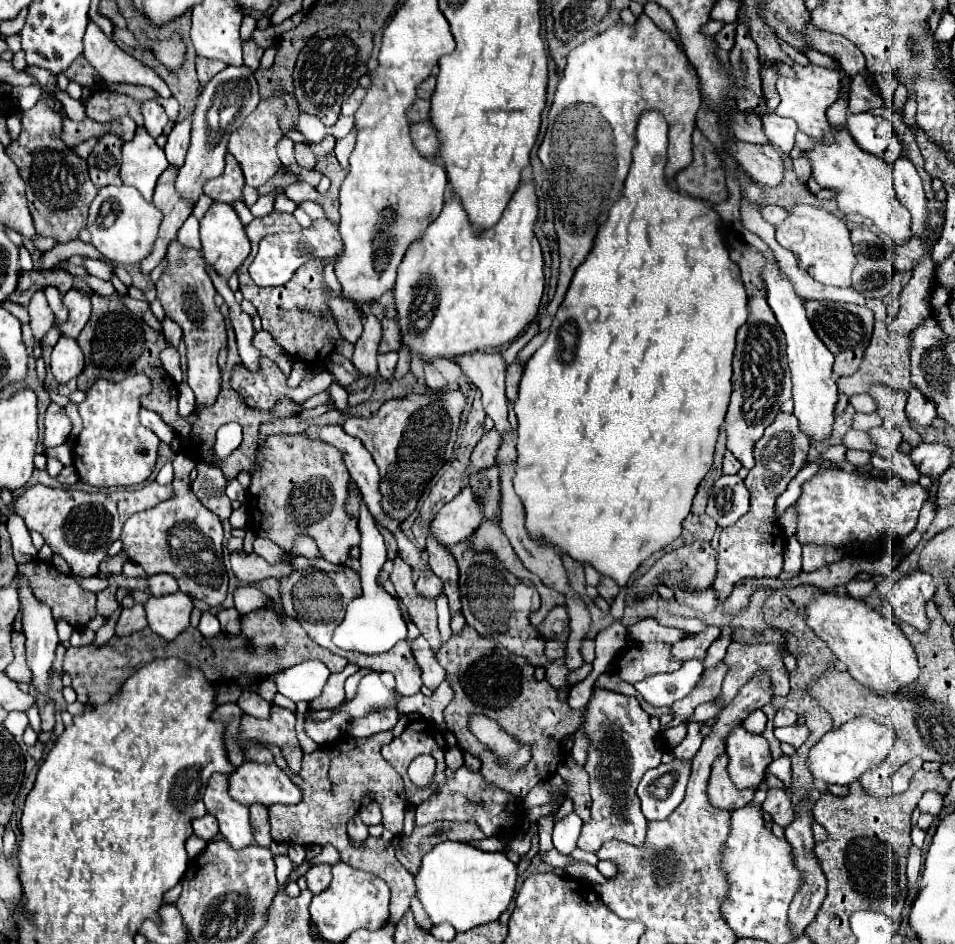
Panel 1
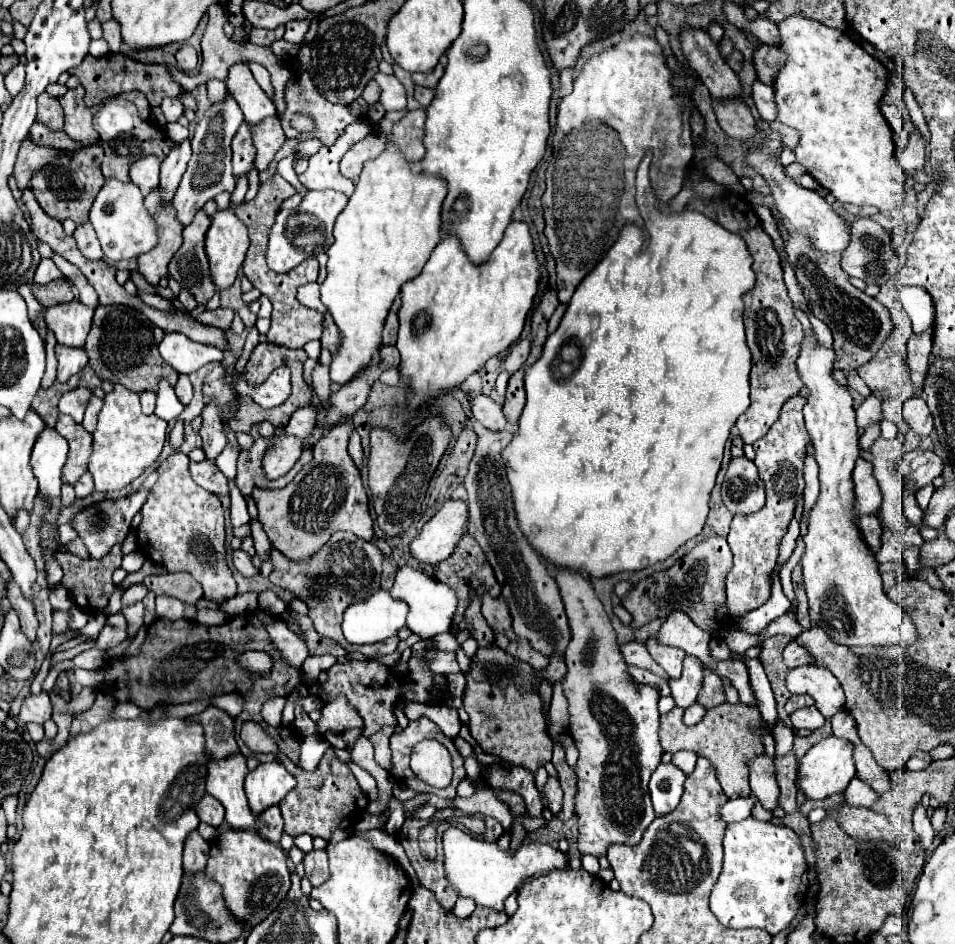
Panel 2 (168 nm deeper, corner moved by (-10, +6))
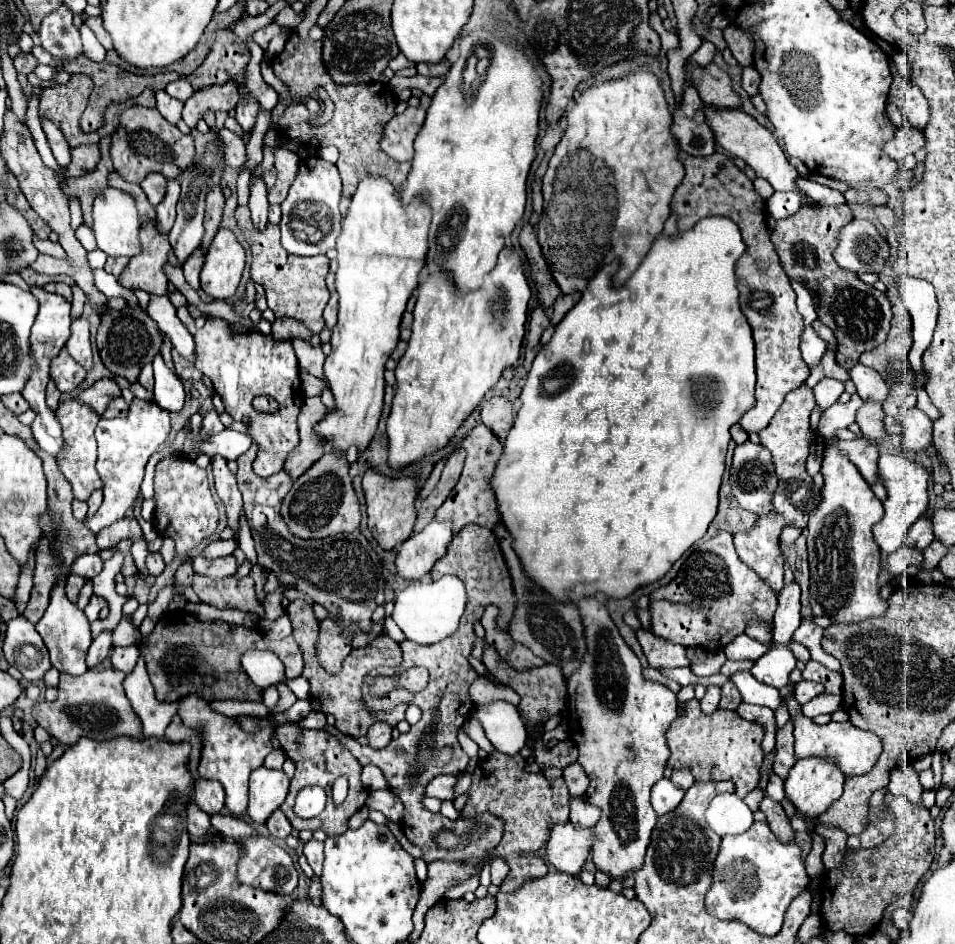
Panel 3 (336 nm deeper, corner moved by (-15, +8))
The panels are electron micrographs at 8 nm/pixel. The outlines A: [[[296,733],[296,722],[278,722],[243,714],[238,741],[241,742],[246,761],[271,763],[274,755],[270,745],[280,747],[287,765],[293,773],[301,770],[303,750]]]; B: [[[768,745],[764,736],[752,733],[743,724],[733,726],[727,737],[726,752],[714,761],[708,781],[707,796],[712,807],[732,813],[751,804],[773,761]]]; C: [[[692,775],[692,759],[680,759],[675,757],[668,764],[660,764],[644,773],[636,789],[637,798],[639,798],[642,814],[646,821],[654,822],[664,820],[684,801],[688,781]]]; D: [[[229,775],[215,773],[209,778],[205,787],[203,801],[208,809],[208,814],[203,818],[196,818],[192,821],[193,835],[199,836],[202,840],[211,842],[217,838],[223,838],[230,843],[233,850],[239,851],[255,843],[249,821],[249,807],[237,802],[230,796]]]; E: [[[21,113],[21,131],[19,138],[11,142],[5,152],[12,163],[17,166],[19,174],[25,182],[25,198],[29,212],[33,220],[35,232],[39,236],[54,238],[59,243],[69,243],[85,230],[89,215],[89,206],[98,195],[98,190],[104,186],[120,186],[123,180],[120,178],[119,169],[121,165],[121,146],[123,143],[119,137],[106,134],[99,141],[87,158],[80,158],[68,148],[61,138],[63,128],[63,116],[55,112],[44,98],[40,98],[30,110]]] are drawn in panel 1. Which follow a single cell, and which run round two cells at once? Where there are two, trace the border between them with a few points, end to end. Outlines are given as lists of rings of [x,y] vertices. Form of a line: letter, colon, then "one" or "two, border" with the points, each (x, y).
A: one
B: two, border (726, 753), (728, 758), (727, 772), (730, 779), (739, 788), (750, 787), (755, 790)
C: one
D: two, border (208, 813), (216, 820), (220, 837)
E: two, border (85, 158), (88, 176), (98, 189)

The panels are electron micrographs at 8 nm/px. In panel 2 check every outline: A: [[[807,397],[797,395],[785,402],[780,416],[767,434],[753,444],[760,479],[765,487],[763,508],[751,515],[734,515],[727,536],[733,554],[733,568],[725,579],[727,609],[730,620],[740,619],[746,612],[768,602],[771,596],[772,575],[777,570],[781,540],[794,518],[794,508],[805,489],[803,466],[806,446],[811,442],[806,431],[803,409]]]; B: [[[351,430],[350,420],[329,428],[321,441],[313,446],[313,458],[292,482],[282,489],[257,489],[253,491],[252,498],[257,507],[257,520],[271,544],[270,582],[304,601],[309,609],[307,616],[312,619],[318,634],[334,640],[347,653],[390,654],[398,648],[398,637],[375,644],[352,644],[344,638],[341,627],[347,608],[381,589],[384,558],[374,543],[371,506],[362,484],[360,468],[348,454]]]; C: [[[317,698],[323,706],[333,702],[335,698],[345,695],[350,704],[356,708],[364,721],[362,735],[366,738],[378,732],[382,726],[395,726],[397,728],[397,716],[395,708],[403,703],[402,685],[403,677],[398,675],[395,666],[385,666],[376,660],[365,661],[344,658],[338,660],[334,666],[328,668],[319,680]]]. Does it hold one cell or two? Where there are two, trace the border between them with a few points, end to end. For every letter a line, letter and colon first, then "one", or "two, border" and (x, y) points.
A: one
B: two, border (373, 541), (351, 531), (338, 530), (314, 553), (297, 560), (271, 547)
C: one

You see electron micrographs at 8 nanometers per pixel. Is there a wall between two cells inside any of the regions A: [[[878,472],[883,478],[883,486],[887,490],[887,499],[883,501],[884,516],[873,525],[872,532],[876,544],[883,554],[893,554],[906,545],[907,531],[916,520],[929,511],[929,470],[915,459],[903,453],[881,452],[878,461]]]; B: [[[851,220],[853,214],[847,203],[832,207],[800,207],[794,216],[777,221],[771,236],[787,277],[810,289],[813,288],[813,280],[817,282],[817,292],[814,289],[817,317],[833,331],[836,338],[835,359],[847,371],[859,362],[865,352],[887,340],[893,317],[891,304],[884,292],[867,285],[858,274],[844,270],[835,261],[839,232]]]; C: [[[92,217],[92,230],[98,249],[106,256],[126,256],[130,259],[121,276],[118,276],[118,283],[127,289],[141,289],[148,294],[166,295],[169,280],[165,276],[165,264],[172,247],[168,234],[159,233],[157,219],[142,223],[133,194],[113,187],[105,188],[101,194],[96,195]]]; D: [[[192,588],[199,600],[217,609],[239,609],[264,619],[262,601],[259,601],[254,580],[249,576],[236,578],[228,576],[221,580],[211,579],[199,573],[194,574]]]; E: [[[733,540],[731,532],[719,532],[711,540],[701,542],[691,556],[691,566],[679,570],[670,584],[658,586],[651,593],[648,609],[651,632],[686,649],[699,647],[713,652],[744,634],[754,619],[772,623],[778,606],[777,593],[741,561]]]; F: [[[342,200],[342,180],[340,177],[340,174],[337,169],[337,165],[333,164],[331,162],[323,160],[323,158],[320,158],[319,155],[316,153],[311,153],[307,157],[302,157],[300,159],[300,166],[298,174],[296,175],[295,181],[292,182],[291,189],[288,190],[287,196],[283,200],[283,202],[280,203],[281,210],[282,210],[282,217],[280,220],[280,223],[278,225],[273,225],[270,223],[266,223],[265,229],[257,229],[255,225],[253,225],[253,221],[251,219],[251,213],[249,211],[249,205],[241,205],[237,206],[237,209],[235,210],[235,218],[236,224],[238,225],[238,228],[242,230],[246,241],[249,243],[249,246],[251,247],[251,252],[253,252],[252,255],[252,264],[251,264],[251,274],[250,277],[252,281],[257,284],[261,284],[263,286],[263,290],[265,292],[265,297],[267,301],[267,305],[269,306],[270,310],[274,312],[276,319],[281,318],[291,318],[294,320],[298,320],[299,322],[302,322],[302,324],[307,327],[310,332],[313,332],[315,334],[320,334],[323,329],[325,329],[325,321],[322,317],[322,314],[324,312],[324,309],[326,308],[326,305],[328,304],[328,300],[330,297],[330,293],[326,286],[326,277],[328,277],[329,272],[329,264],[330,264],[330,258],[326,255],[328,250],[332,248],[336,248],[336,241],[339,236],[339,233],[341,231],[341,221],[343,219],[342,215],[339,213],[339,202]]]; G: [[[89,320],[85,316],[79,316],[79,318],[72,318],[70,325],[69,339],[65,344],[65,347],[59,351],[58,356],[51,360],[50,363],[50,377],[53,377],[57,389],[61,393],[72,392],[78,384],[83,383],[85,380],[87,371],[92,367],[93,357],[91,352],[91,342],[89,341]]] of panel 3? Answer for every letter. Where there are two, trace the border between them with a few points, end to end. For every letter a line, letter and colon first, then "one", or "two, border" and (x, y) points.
A: one
B: one
C: two, border (142, 223), (139, 233), (140, 248), (135, 255), (129, 258)
D: one
E: one
F: two, border (278, 224), (280, 244), (288, 253), (301, 256), (325, 255)
G: two, border (65, 346), (67, 352), (86, 371)

